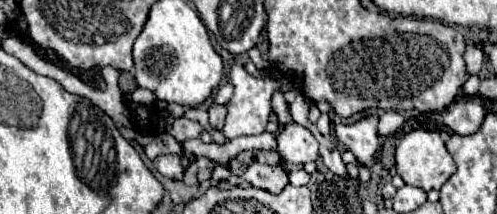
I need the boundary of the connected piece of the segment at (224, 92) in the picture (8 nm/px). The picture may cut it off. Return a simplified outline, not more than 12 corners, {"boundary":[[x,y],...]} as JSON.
{"boundary":[[223,82],[213,102],[227,104],[233,96],[233,84]]}

